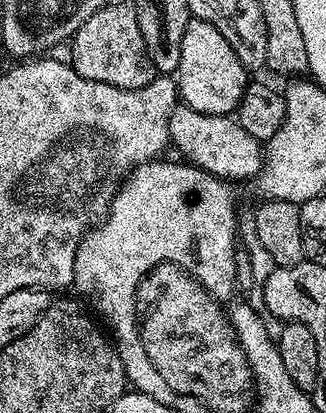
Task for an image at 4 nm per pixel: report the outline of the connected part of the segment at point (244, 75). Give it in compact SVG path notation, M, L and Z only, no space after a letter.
M195 17L189 18L186 33L182 36L182 61L178 61L174 78L183 106L198 109L198 113L211 115L232 115L242 101L242 93L250 82L249 72L242 65L242 61L238 61L234 49L230 49L230 41L226 41L226 37L222 37L222 33L218 33L218 29L210 25L210 21Z

